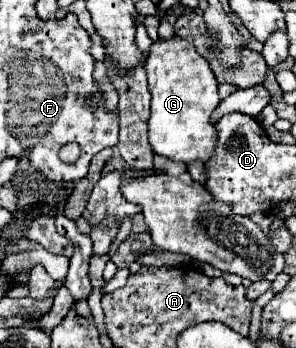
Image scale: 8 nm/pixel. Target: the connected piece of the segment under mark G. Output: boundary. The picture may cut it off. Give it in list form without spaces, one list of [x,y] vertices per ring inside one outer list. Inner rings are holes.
[[[173,35],[171,39],[157,39],[147,55],[145,63],[151,99],[149,119],[149,143],[155,153],[173,161],[203,161],[207,163],[217,143],[215,125],[209,123],[211,113],[221,103],[217,93],[217,79],[209,63],[197,53],[197,49]]]

